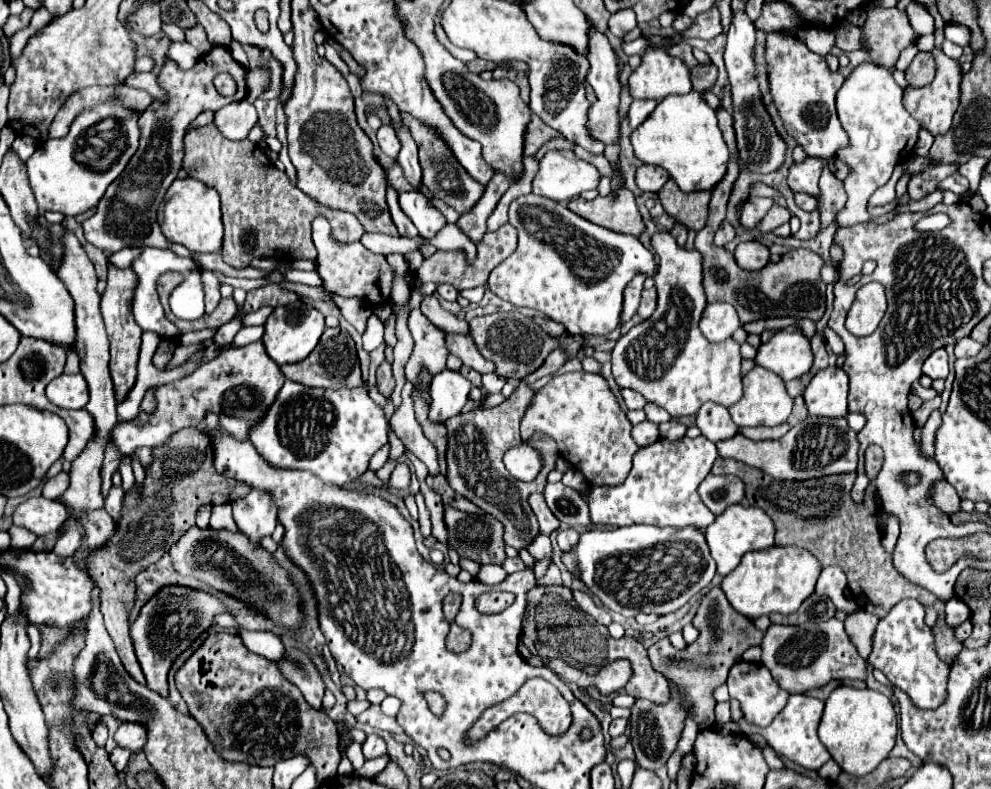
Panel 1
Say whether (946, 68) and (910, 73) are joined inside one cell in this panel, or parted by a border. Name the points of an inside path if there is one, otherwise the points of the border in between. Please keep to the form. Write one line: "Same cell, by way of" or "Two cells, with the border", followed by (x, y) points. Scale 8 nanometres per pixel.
Two cells, with the border (910, 85), (923, 87), (931, 84), (934, 80), (936, 64), (934, 56), (930, 52)

